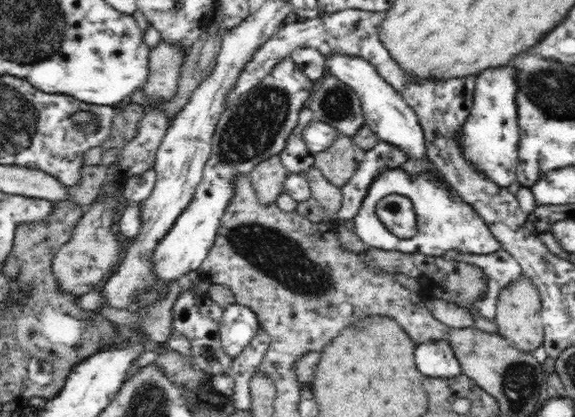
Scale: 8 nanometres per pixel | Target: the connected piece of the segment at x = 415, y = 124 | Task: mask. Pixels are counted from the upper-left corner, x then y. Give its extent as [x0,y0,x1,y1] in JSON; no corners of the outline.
[325,54,430,161]

